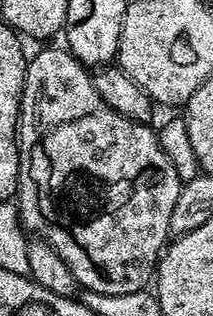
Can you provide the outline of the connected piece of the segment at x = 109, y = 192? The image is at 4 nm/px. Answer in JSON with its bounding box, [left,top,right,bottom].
[22,48,184,297]

